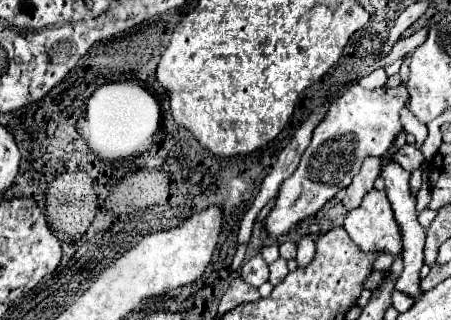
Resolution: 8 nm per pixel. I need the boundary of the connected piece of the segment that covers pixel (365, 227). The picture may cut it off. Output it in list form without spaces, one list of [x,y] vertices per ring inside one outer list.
[[[372,190],[364,196],[362,204],[354,210],[348,212],[346,220],[344,220],[344,228],[346,232],[350,234],[350,238],[364,250],[364,252],[376,252],[376,250],[384,250],[388,254],[396,255],[399,259],[399,263],[393,263],[393,267],[389,269],[389,272],[396,282],[403,271],[403,260],[400,256],[400,250],[402,250],[402,240],[398,236],[398,226],[396,226],[396,220],[394,220],[394,212],[392,212],[392,206],[386,198],[386,192],[382,190]]]

